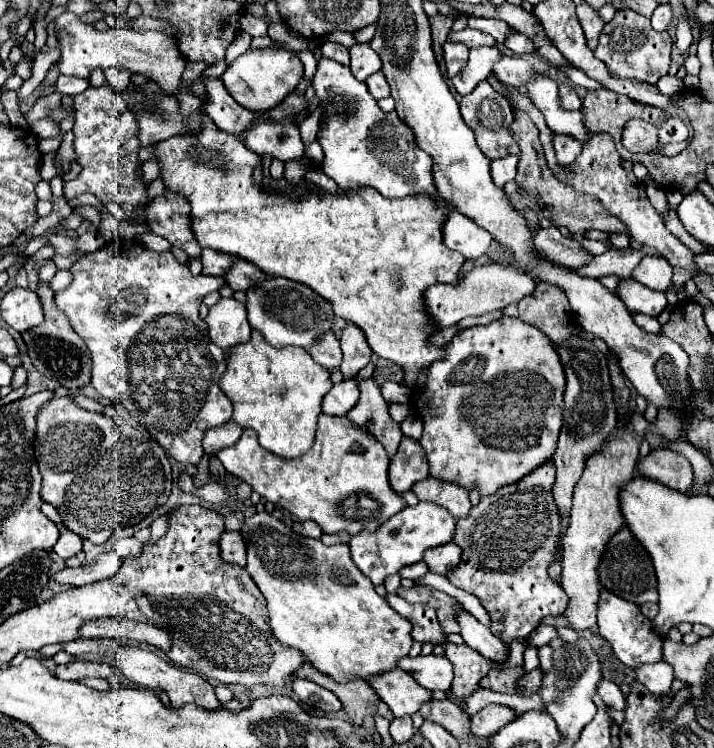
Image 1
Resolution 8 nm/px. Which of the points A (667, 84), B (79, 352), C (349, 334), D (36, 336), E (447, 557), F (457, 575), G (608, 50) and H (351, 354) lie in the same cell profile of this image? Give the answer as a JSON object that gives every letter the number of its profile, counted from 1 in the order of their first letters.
{"A":1,"B":2,"C":3,"D":2,"E":4,"F":5,"G":6,"H":3}

